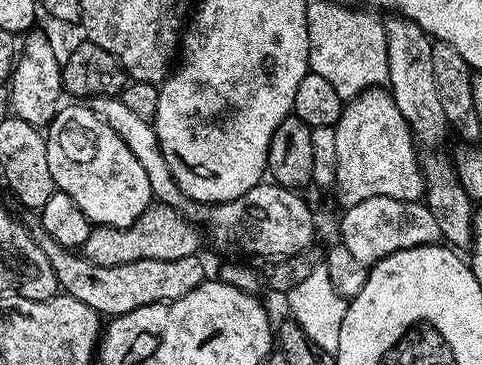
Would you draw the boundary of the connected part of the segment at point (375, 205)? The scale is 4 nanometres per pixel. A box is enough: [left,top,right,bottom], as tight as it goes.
[340,197,442,267]

